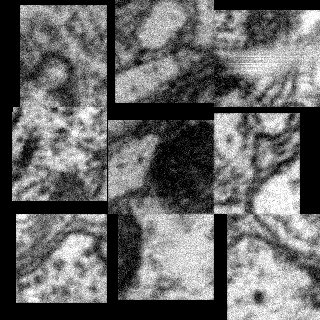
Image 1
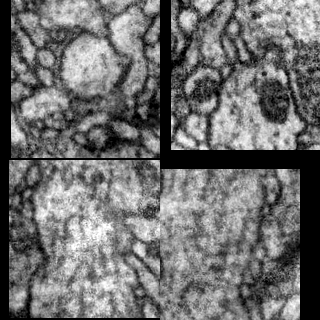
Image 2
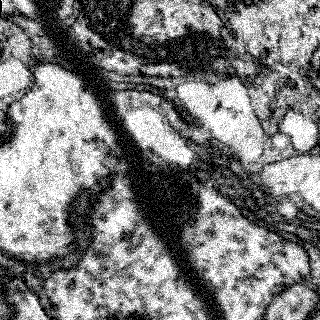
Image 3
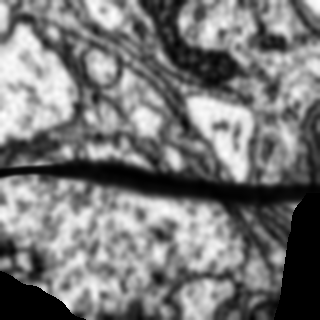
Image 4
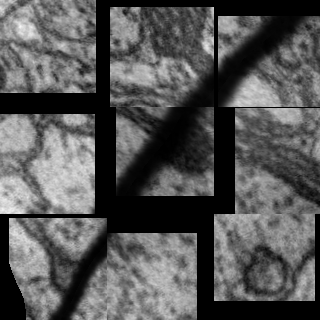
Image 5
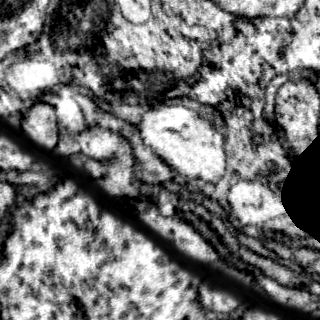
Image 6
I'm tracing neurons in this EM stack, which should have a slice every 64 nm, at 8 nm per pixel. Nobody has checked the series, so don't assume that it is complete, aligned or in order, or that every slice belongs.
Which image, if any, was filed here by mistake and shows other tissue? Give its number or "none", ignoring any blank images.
2

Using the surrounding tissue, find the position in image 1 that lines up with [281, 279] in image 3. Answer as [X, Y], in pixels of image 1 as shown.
[99, 267]

